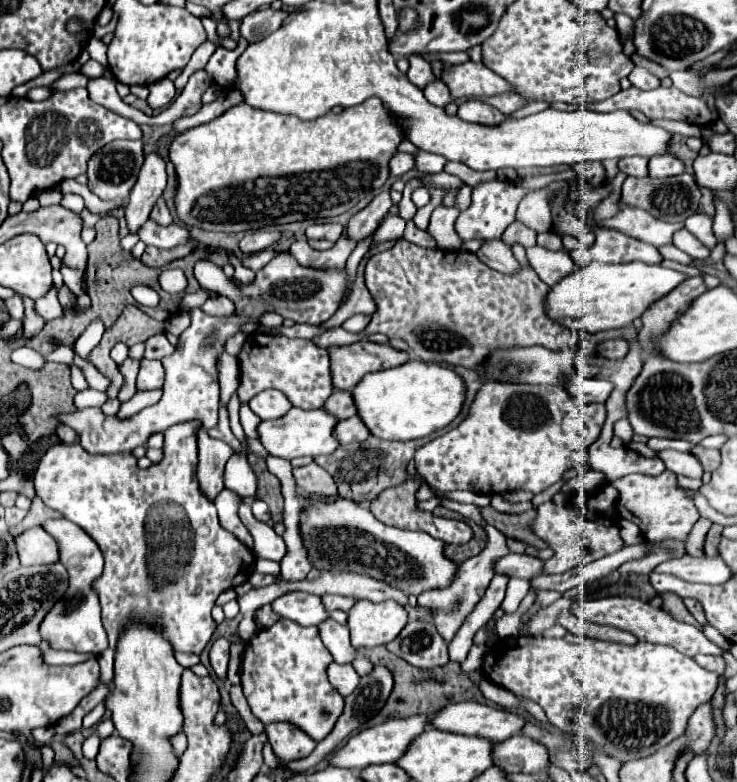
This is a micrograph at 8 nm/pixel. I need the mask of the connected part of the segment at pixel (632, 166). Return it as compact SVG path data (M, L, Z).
M625 157L619 161L619 171L623 171L625 175L633 175L633 177L647 177L647 157Z

